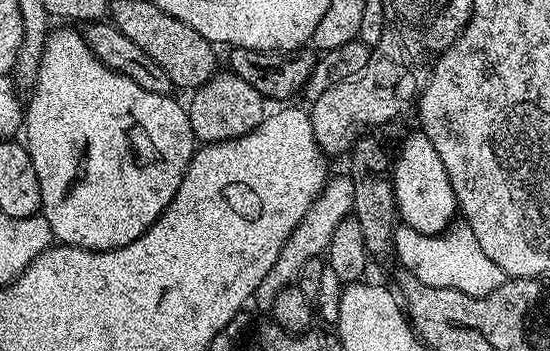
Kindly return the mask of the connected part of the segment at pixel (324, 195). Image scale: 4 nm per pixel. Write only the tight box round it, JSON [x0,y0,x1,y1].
[252,173,353,312]

